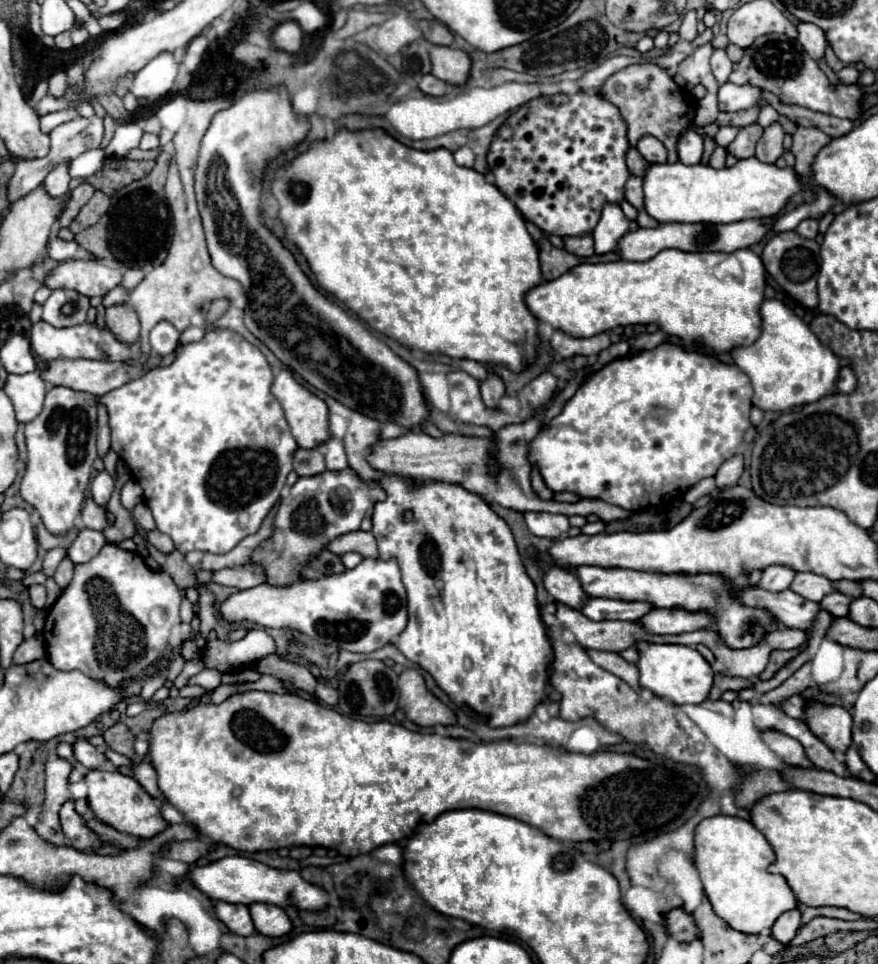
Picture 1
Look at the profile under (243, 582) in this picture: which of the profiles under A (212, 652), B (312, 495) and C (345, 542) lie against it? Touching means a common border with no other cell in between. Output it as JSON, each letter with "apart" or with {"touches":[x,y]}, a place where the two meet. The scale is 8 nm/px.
{"A":"apart","B":{"touches":[261,568]},"C":"apart"}

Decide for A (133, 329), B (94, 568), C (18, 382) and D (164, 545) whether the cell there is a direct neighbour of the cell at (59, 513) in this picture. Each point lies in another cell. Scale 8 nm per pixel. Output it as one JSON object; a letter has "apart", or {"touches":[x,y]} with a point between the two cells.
{"A":"apart","B":"apart","C":{"touches":[41,409]},"D":"apart"}

